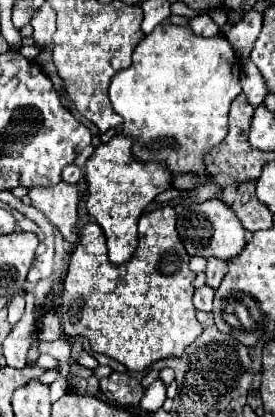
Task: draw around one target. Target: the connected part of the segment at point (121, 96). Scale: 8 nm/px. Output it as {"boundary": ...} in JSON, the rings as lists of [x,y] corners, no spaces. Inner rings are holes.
{"boundary":[[[158,24],[158,26],[152,30],[152,34],[144,36],[144,38],[140,40],[140,44],[136,46],[136,50],[134,50],[134,54],[132,54],[132,66],[126,68],[126,70],[120,70],[120,72],[112,78],[110,88],[108,88],[108,94],[110,94],[110,102],[112,102],[114,110],[124,118],[122,134],[134,138],[132,152],[134,152],[136,158],[140,158],[140,160],[158,160],[158,162],[164,162],[164,164],[168,166],[168,170],[172,172],[172,176],[196,172],[196,176],[200,178],[200,184],[198,184],[198,188],[194,190],[196,196],[190,198],[188,202],[204,202],[204,200],[210,200],[210,198],[222,198],[222,190],[220,190],[220,188],[218,188],[218,186],[204,174],[204,156],[206,156],[206,152],[214,150],[214,148],[224,140],[224,136],[228,134],[228,114],[230,114],[230,104],[232,104],[232,100],[234,100],[238,94],[242,94],[242,88],[240,88],[240,62],[238,62],[234,50],[232,50],[232,46],[228,44],[226,38],[222,38],[222,36],[200,38],[200,36],[192,34],[188,26]]]}

